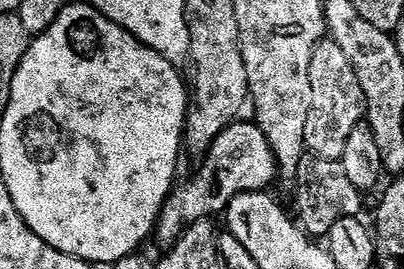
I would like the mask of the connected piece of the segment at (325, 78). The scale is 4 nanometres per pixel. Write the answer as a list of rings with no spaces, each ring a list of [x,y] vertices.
[[[329,39],[319,41],[312,51],[310,78],[312,111],[308,111],[308,127],[304,127],[306,148],[311,154],[325,160],[341,161],[348,135],[366,116],[366,100],[360,79],[356,79],[356,71],[352,71],[352,63],[348,63],[344,51],[340,51],[340,47]]]

